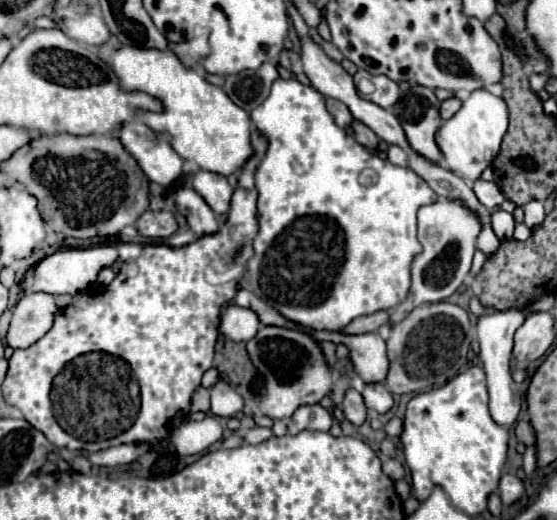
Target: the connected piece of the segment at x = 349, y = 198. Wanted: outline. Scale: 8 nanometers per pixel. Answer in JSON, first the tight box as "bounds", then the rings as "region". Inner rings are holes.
{"bounds":[248,79,436,331],"region":[[[276,79],[276,83],[272,83],[272,91],[266,97],[264,103],[260,103],[252,113],[250,119],[254,121],[256,129],[260,131],[260,135],[264,135],[268,139],[268,151],[262,159],[262,163],[256,167],[254,171],[254,179],[256,179],[256,189],[258,189],[258,223],[260,223],[260,233],[254,239],[254,257],[248,261],[248,275],[250,275],[250,291],[256,293],[260,299],[264,299],[268,305],[276,307],[286,319],[312,327],[312,329],[328,329],[328,331],[342,331],[352,319],[362,317],[362,315],[370,315],[382,309],[390,309],[396,307],[398,303],[402,303],[408,295],[408,287],[410,287],[410,263],[412,257],[420,251],[420,241],[416,237],[416,213],[422,205],[426,203],[434,203],[436,201],[436,193],[428,187],[428,183],[424,183],[424,179],[420,179],[410,167],[396,167],[394,163],[390,163],[388,159],[382,159],[380,155],[374,155],[372,151],[368,151],[366,147],[362,147],[354,135],[346,129],[340,129],[332,117],[332,113],[326,109],[326,99],[324,95],[320,95],[314,87],[304,85],[296,79]],[[362,169],[372,169],[376,171],[376,181],[370,183],[368,187],[360,183],[360,171]]]}

